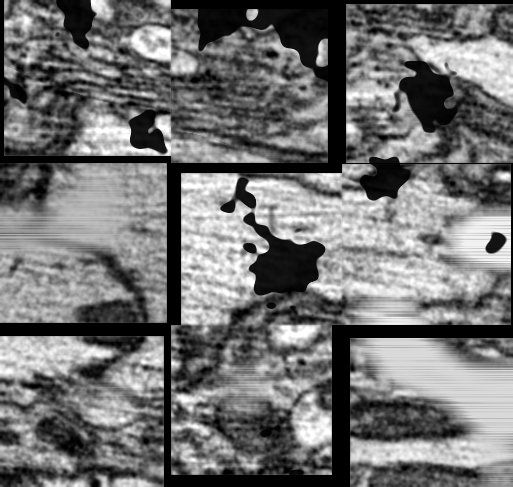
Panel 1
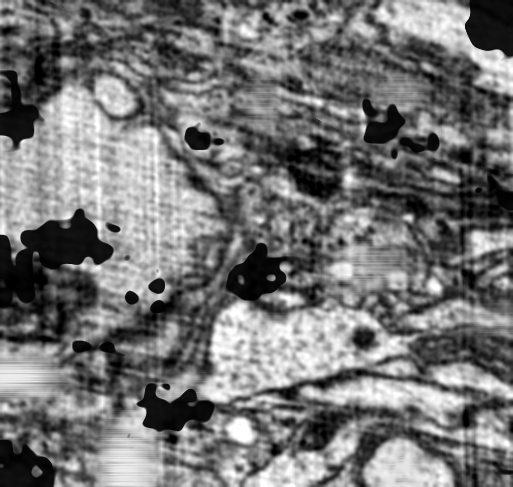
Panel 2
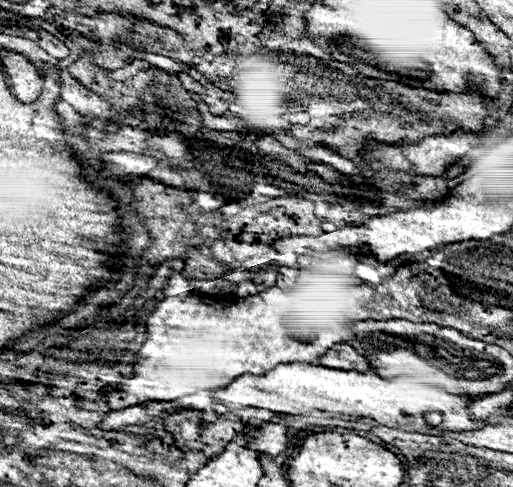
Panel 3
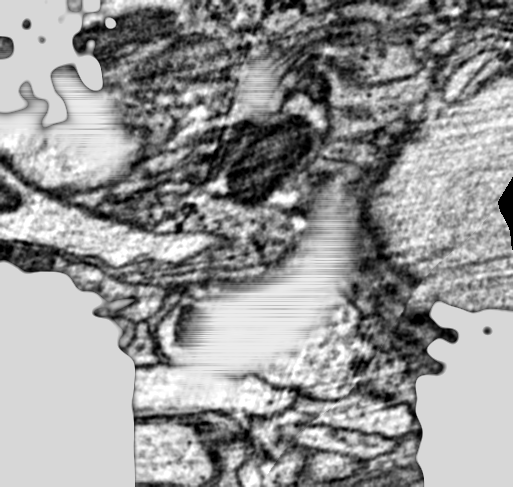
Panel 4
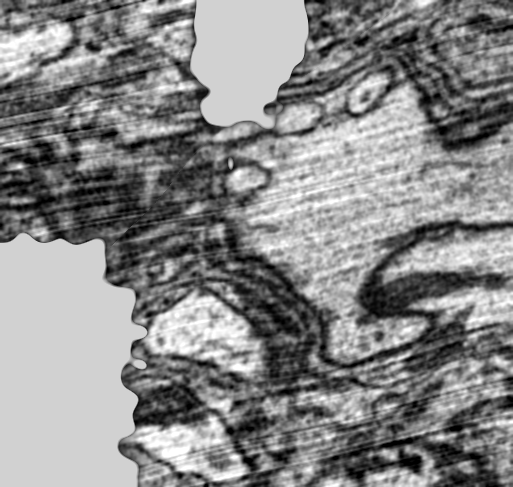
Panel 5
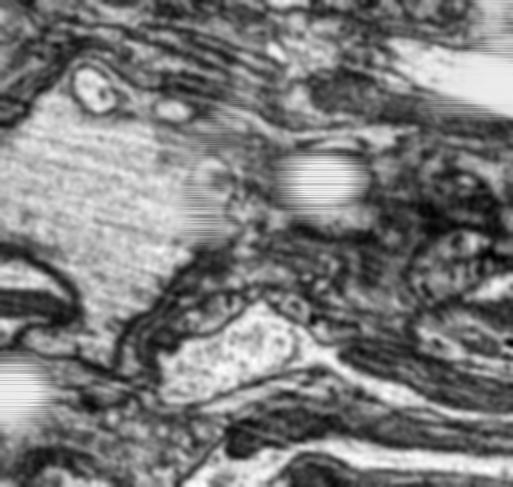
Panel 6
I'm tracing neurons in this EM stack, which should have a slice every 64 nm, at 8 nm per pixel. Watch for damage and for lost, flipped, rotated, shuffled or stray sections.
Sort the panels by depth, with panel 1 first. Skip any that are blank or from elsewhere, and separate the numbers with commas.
1, 5, 6, 2, 3, 4

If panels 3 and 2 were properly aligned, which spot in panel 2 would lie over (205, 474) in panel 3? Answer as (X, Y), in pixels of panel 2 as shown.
(262, 476)

